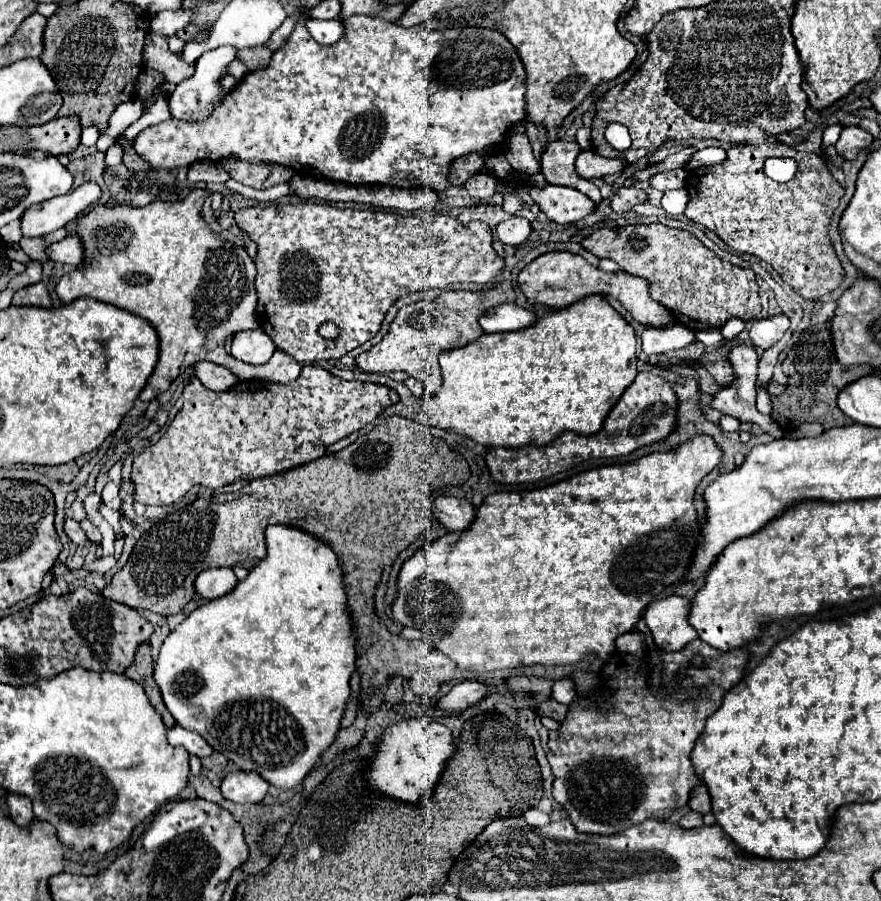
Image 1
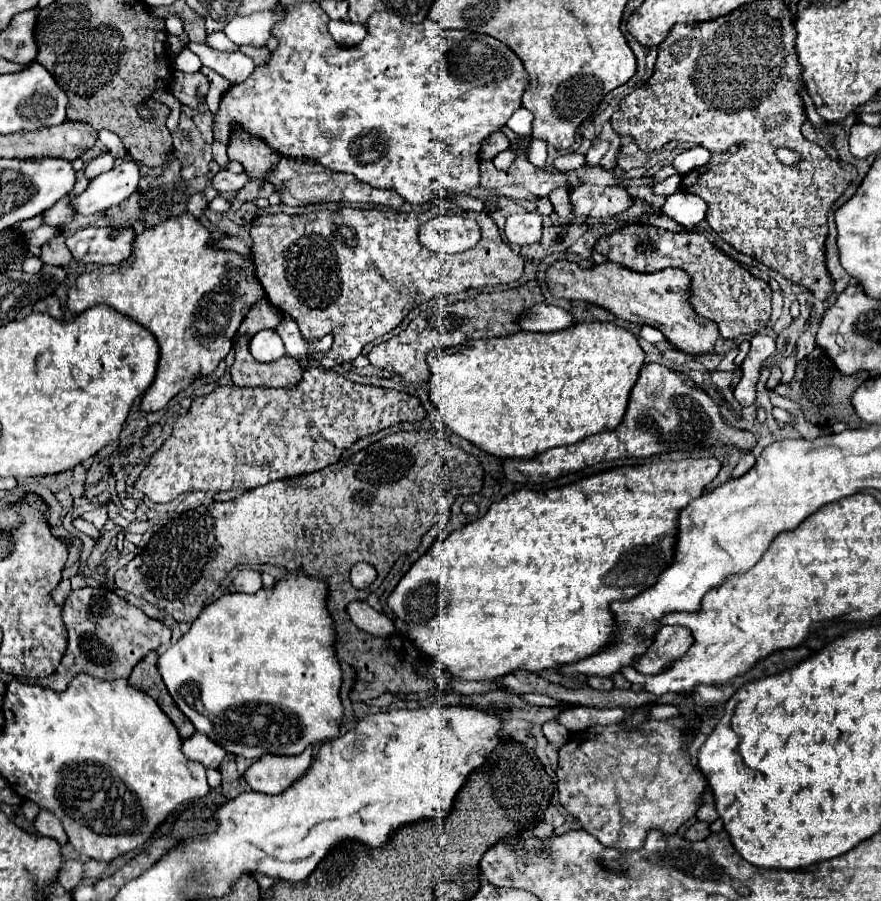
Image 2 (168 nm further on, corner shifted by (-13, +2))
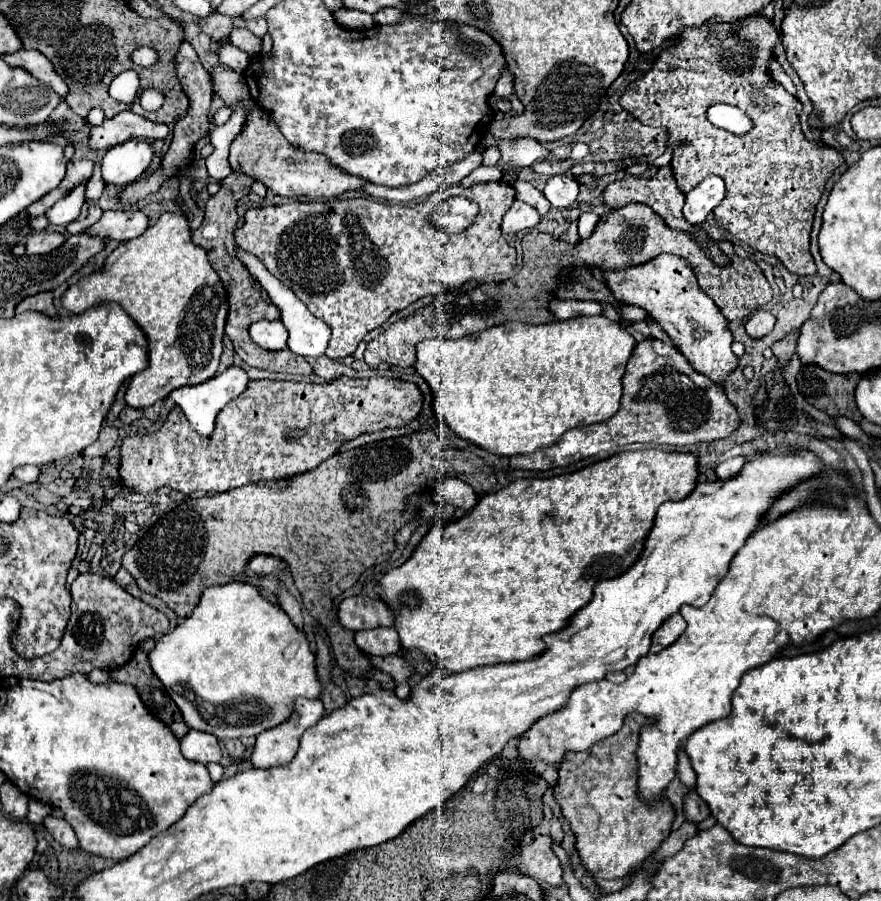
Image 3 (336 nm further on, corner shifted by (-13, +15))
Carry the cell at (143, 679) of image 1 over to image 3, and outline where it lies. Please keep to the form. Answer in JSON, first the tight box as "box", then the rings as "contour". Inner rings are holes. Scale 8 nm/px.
{"box":[109,650,189,740],"contour":[[[135,650],[135,656],[131,656],[131,660],[123,668],[109,672],[109,678],[135,686],[147,710],[155,718],[159,718],[179,740],[189,732],[187,724],[183,724],[181,712],[175,708],[175,702],[167,696],[163,684],[159,684],[159,678],[151,672],[147,652]]]}

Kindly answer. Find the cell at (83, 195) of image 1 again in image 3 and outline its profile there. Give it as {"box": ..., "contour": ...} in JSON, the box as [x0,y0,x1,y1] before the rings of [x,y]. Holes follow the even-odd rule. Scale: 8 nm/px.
{"box":[101,140,153,186],"contour":[[[127,140],[117,144],[115,148],[107,150],[101,160],[103,180],[115,186],[135,182],[151,164],[153,154],[153,146],[145,140]]]}

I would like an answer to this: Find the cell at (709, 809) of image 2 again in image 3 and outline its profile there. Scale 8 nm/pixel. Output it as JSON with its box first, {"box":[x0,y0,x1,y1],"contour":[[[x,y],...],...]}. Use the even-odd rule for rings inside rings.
{"box":[683,790,709,824],"contour":[[[689,790],[689,792],[687,792],[683,810],[685,810],[685,820],[687,820],[687,822],[695,822],[695,824],[699,824],[701,820],[705,820],[705,818],[709,816],[707,804],[703,802],[701,796],[697,796],[695,790]]]}

